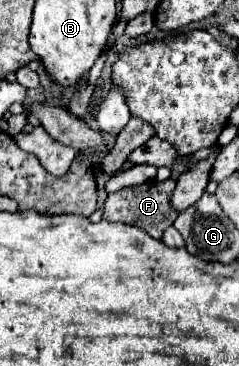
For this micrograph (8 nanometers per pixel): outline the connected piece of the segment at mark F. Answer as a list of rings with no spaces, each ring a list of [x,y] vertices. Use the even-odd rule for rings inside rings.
[[[174,179],[166,181],[146,181],[136,187],[124,187],[116,193],[110,193],[104,205],[104,219],[108,221],[120,221],[126,225],[136,225],[138,229],[146,231],[150,237],[160,239],[162,233],[176,221],[176,211],[170,207],[170,195],[176,187]]]

